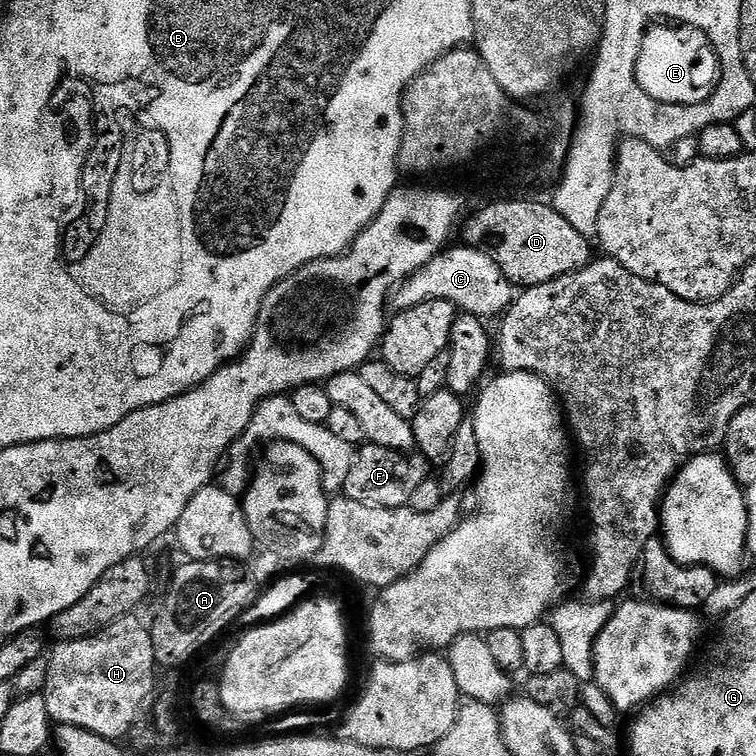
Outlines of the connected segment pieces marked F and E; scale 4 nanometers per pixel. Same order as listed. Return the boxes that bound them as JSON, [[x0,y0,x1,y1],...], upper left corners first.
[[343,443,430,508],[636,22,721,104]]

